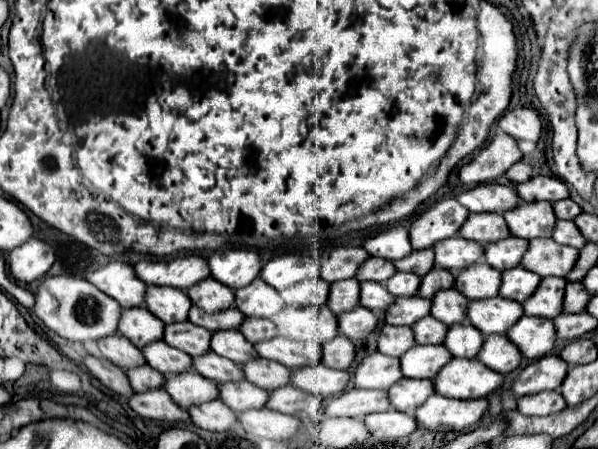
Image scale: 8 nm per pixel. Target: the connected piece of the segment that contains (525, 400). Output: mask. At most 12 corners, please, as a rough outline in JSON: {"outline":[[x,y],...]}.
{"outline":[[560,391],[518,399],[522,415],[552,415],[566,407]]}

